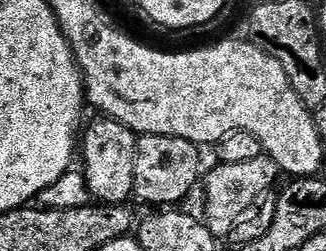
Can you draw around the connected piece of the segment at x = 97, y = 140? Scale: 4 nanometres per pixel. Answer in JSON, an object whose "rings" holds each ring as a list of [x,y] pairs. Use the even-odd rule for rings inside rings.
{"rings":[[[99,115],[97,119],[90,125],[85,125],[84,135],[80,140],[80,160],[86,163],[86,185],[97,203],[125,205],[129,201],[126,199],[134,196],[138,136],[119,120],[112,120],[103,115]]]}

